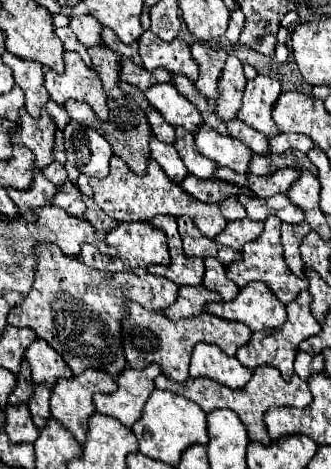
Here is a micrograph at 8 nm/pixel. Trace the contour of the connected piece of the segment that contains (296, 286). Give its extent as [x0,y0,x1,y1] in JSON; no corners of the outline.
[226,217,308,303]

